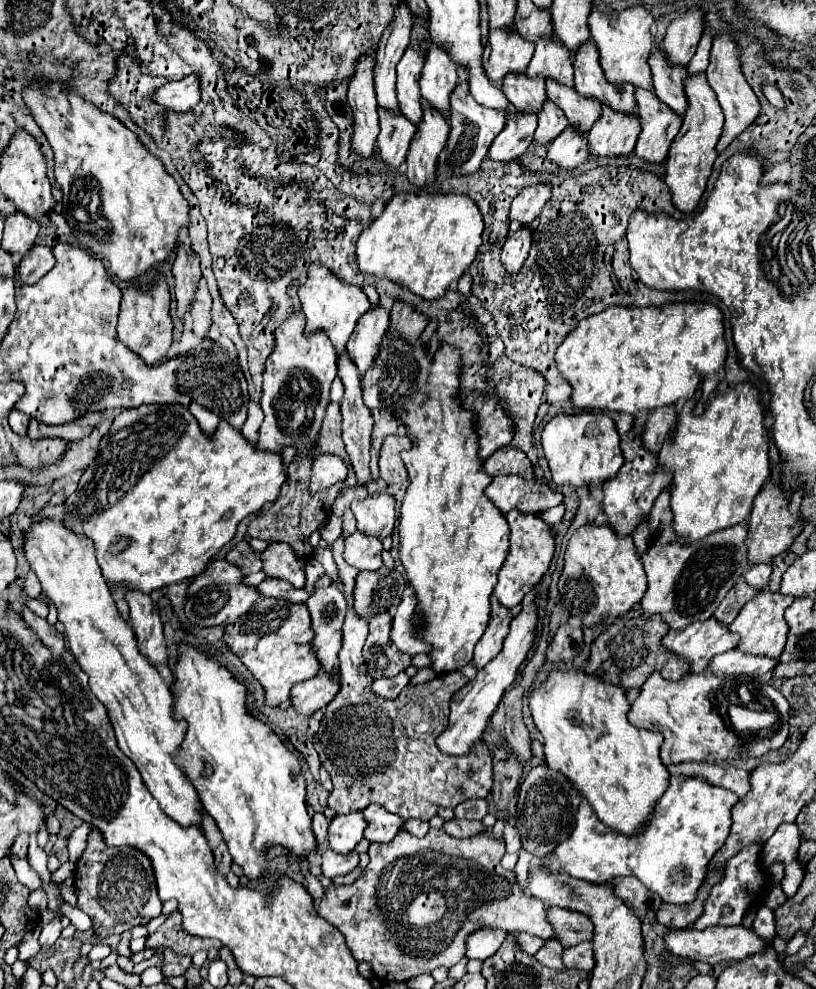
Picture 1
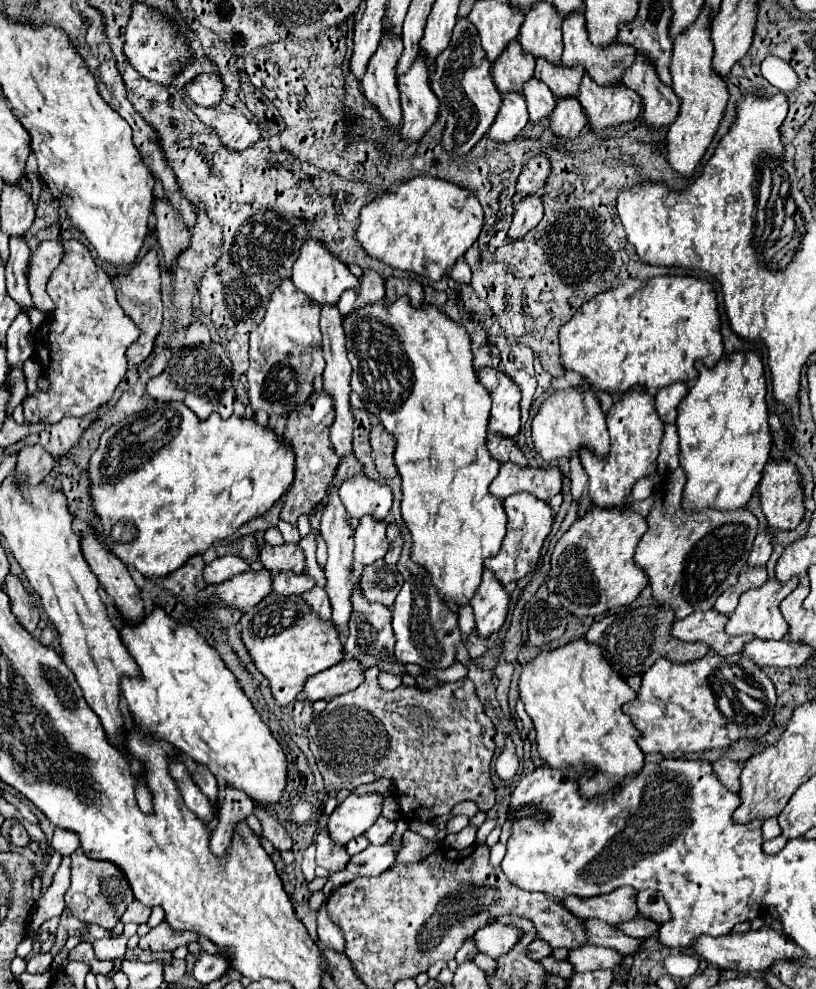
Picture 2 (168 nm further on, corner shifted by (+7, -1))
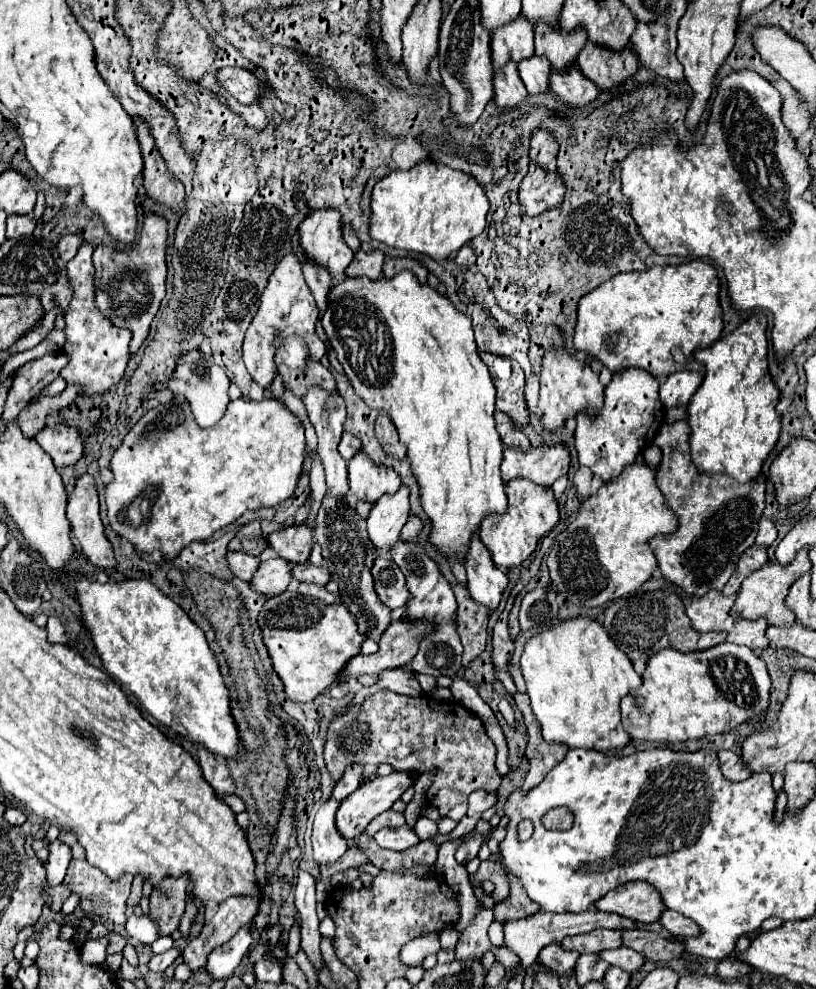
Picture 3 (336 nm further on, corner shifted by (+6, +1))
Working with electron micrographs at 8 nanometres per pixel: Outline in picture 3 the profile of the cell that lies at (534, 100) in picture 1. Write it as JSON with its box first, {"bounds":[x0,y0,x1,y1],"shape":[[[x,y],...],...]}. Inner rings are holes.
{"bounds":[492,16,534,68],"shape":[[[522,16],[500,30],[494,30],[492,40],[492,64],[494,68],[506,66],[510,60],[520,62],[528,60],[534,54],[534,26],[528,24]]]}

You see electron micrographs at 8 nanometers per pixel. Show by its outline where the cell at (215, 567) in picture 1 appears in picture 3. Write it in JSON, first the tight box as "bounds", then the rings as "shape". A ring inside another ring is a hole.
{"bounds":[226,552,260,580],"shape":[[[228,552],[226,560],[230,566],[230,572],[240,580],[252,578],[252,574],[256,572],[256,568],[260,564],[260,560],[256,556],[248,556],[244,552]]]}

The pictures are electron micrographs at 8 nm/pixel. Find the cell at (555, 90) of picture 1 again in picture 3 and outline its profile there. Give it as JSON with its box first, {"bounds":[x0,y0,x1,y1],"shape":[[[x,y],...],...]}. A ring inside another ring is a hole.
{"bounds":[536,26,586,72],"shape":[[[536,26],[536,56],[542,56],[550,62],[554,72],[568,72],[580,50],[586,44],[586,34],[582,30],[576,30],[572,34],[562,34],[560,28],[548,30],[548,26]]]}

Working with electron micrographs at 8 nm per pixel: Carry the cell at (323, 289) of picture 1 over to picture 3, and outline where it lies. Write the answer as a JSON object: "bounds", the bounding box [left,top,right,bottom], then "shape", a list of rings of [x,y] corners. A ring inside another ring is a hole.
{"bounds":[300,210,354,284],"shape":[[[316,210],[300,224],[300,248],[312,266],[328,270],[336,284],[344,282],[354,252],[342,238],[342,222],[336,210]]]}

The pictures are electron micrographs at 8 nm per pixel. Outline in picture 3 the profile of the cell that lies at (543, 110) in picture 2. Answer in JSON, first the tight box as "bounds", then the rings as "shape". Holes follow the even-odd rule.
{"bounds":[518,56,552,96],"shape":[[[532,56],[532,58],[528,58],[528,62],[520,62],[518,70],[520,70],[520,78],[522,78],[528,94],[536,96],[536,94],[548,92],[550,72],[552,72],[548,62],[544,62],[542,58]]]}

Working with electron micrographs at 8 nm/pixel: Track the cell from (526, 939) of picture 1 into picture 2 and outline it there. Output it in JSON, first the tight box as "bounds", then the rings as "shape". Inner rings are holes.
{"bounds":[527,938,553,960],"shape":[[[535,938],[527,948],[527,956],[531,960],[541,960],[541,958],[547,958],[551,954],[553,954],[553,948],[545,940],[539,940],[539,938]]]}

